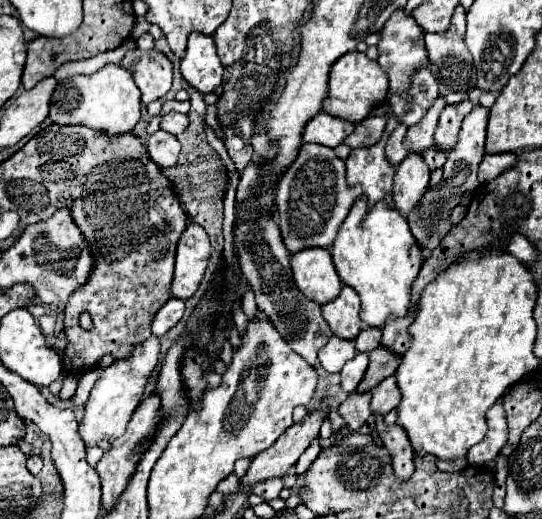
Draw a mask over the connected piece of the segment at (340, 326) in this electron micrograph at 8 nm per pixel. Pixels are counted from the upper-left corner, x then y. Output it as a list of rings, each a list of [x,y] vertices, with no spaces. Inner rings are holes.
[[[342,285],[340,295],[322,307],[322,315],[330,325],[332,333],[342,339],[354,339],[360,333],[362,323],[358,311],[360,311],[358,295],[348,285]]]

